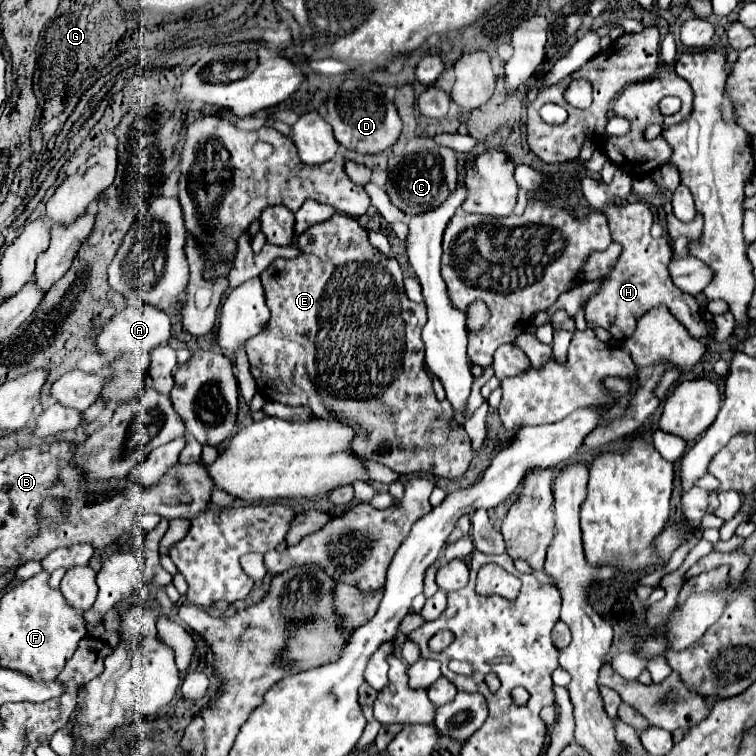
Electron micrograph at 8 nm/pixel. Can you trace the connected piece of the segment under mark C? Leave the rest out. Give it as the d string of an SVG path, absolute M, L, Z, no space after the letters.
M426 144L418 150L410 150L394 168L388 170L386 194L390 202L400 208L408 216L416 216L420 212L430 212L444 204L444 200L456 190L458 182L458 162L456 154L450 148Z

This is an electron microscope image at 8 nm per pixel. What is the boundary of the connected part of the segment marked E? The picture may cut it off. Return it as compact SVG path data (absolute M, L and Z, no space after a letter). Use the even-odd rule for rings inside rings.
M336 212L328 222L324 224L316 224L312 228L308 228L302 236L298 236L296 246L300 250L300 254L296 258L276 258L262 274L262 286L266 292L266 304L270 308L270 320L268 326L264 326L264 332L258 332L256 336L252 336L252 340L248 340L246 344L246 354L250 360L250 372L254 376L256 388L260 390L260 394L266 400L274 400L274 402L282 402L288 406L308 406L312 410L312 390L318 396L316 402L322 404L322 412L328 416L336 416L340 422L346 424L354 424L356 428L360 426L360 430L356 432L354 440L352 440L352 450L356 454L360 454L362 458L368 460L376 460L384 466L388 466L390 470L398 472L398 474L432 474L435 483L439 478L448 478L448 480L456 480L460 476L464 476L464 472L470 466L470 460L474 456L472 452L472 444L470 438L466 434L464 428L448 428L448 418L452 416L452 406L448 404L448 400L436 400L434 396L434 388L432 388L432 378L426 374L426 366L424 366L424 358L422 358L422 340L420 340L420 332L424 328L424 304L416 304L410 302L408 296L404 296L404 278L402 278L402 270L398 260L384 256L378 248L370 246L368 242L368 234L366 230L358 224L356 218L344 214L344 212Z

